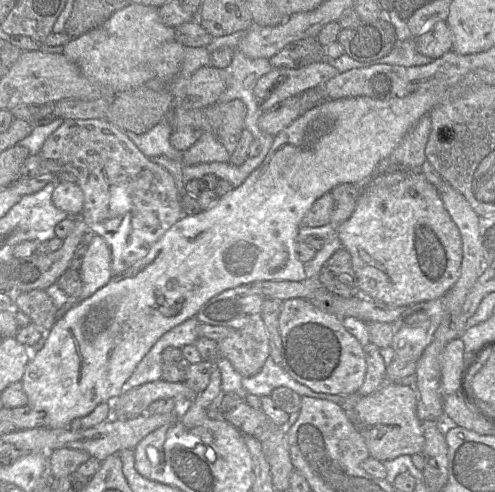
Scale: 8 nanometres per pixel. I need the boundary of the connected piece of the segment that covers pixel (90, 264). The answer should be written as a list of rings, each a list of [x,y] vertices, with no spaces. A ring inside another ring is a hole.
[[[97,234],[91,235],[79,272],[82,290],[78,296],[70,297],[69,301],[57,310],[57,319],[64,316],[73,306],[93,295],[112,278],[110,249],[103,237]]]

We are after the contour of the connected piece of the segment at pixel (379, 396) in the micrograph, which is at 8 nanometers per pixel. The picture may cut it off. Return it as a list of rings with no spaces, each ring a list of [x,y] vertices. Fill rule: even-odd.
[[[385,382],[374,393],[362,396],[347,417],[363,438],[370,457],[380,462],[400,455],[418,454],[424,448],[423,424],[417,416],[416,393],[407,385]]]

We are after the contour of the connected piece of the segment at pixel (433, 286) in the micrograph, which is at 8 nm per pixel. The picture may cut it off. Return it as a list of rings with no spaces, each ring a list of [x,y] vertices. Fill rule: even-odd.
[[[397,168],[375,174],[361,189],[351,216],[336,229],[342,247],[351,255],[352,269],[357,278],[360,293],[364,297],[370,297],[392,306],[409,306],[444,296],[454,286],[460,276],[462,243],[459,230],[447,212],[438,189],[419,170]]]

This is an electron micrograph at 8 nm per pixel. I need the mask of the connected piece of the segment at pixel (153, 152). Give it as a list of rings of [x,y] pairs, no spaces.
[[[171,113],[144,133],[136,134],[131,131],[124,133],[148,158],[162,155],[181,162],[185,151],[177,150],[170,143],[170,136],[174,131],[170,117]]]

